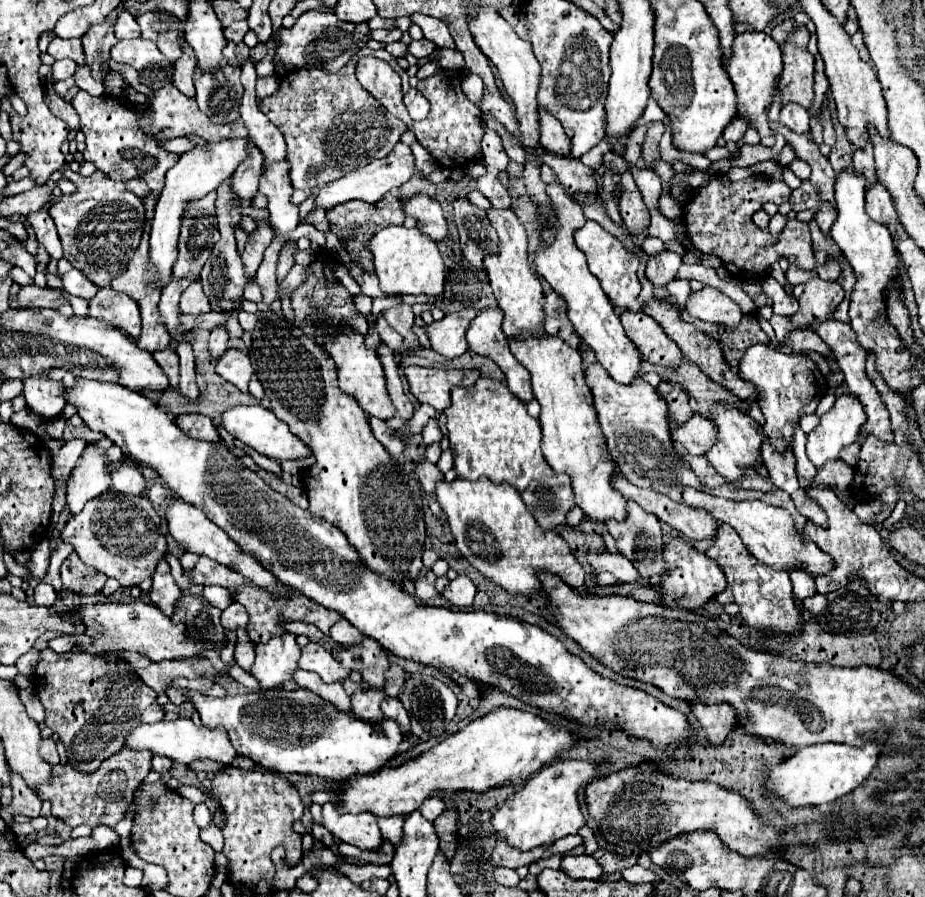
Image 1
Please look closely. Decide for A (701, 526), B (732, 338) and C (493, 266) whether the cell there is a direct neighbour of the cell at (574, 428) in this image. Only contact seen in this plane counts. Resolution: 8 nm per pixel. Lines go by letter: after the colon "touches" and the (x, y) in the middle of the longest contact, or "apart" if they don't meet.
A: touches (615, 488)
B: apart
C: touches (528, 336)

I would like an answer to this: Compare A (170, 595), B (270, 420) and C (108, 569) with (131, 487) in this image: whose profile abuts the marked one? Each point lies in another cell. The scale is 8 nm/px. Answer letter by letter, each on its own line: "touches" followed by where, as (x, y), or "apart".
A: apart
B: apart
C: touches (126, 492)

